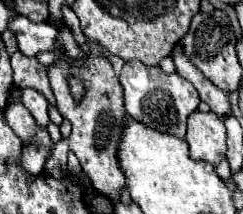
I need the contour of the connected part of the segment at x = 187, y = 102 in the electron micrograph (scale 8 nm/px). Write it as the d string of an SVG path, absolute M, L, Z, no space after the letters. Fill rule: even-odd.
M139 60L125 62L119 74L119 82L123 86L123 104L129 116L159 132L185 138L185 122L201 102L193 84L189 84L179 74L165 74L159 66L145 66Z

